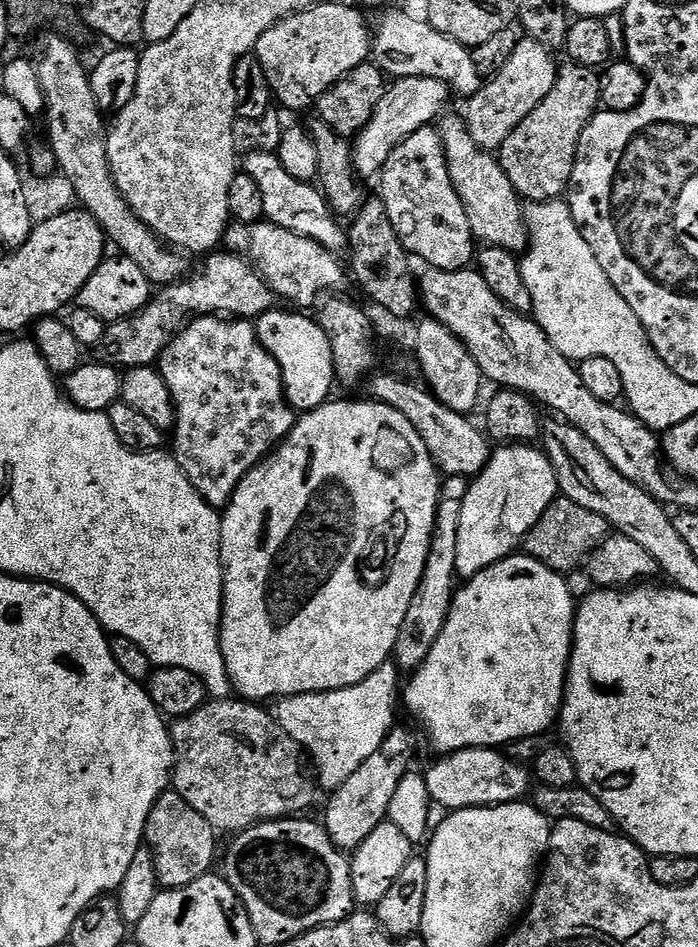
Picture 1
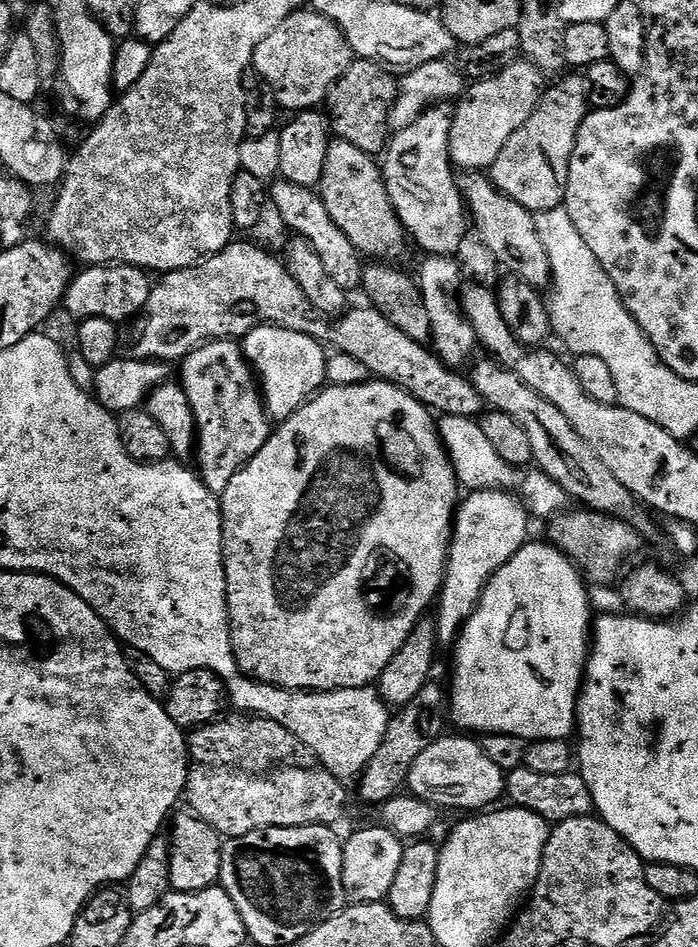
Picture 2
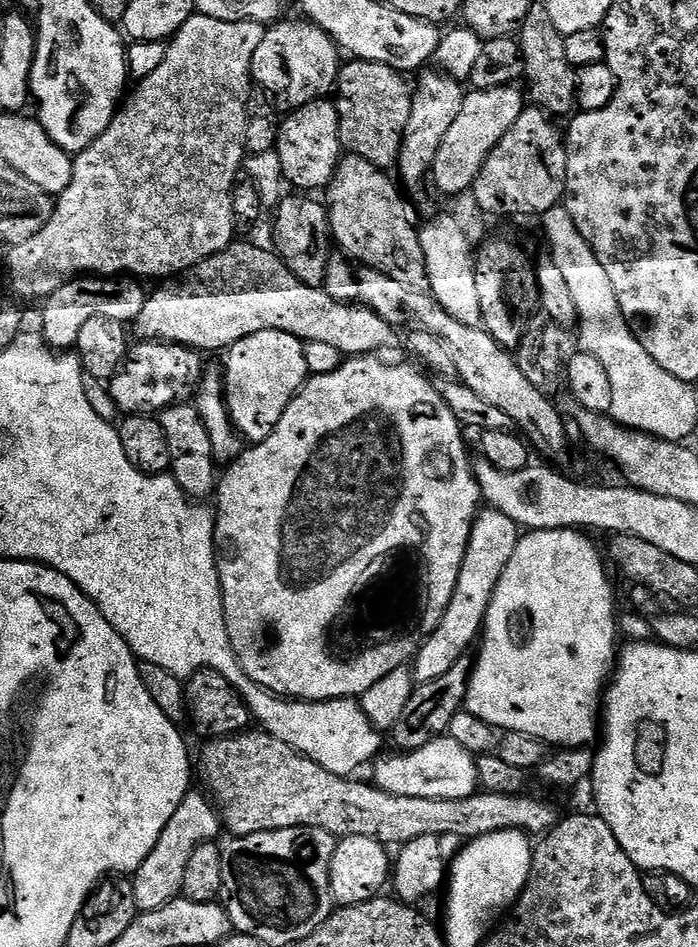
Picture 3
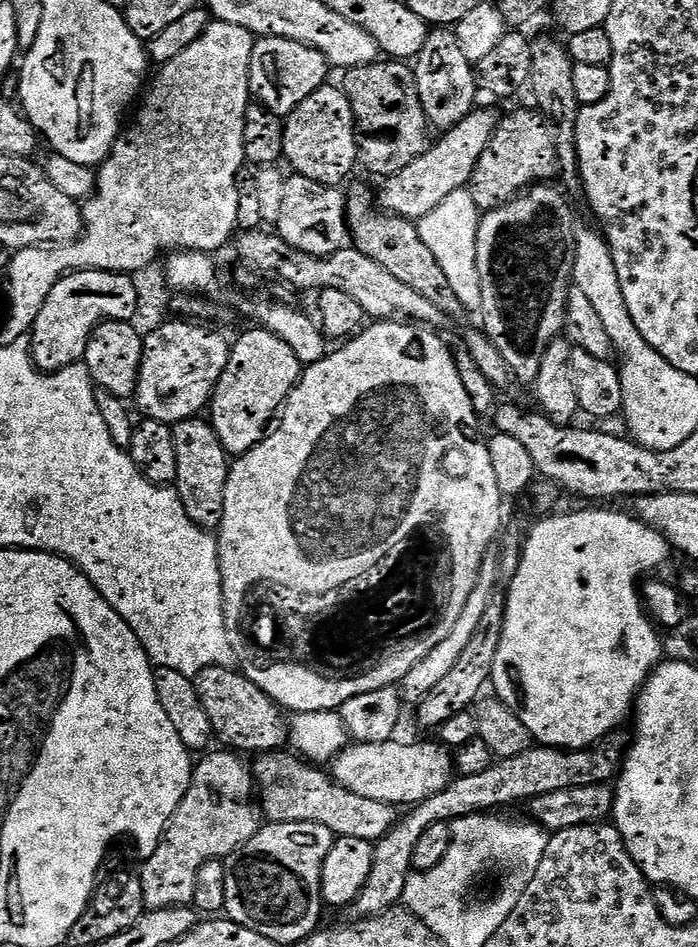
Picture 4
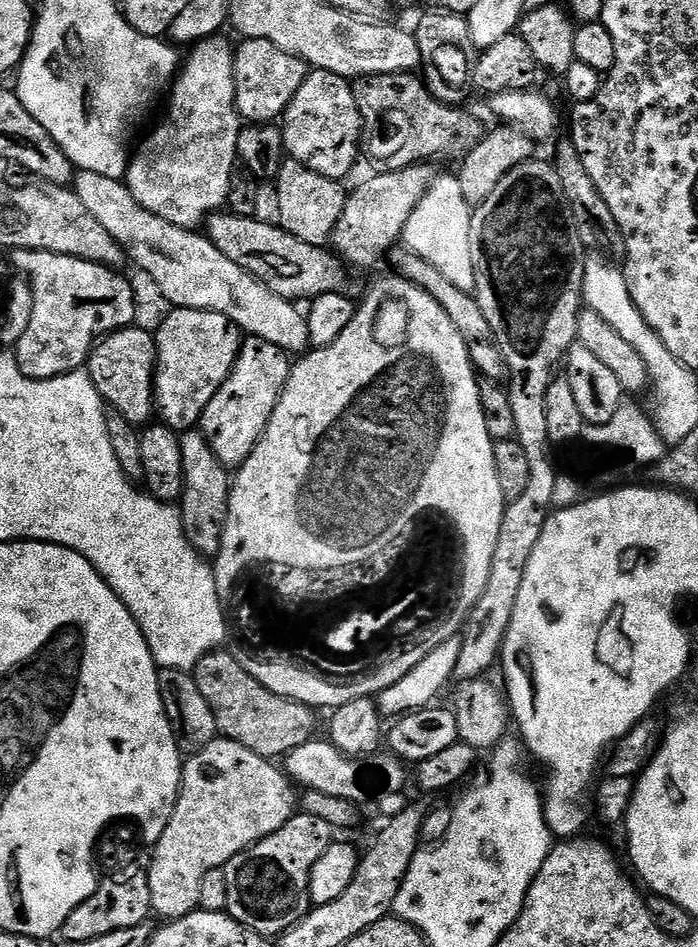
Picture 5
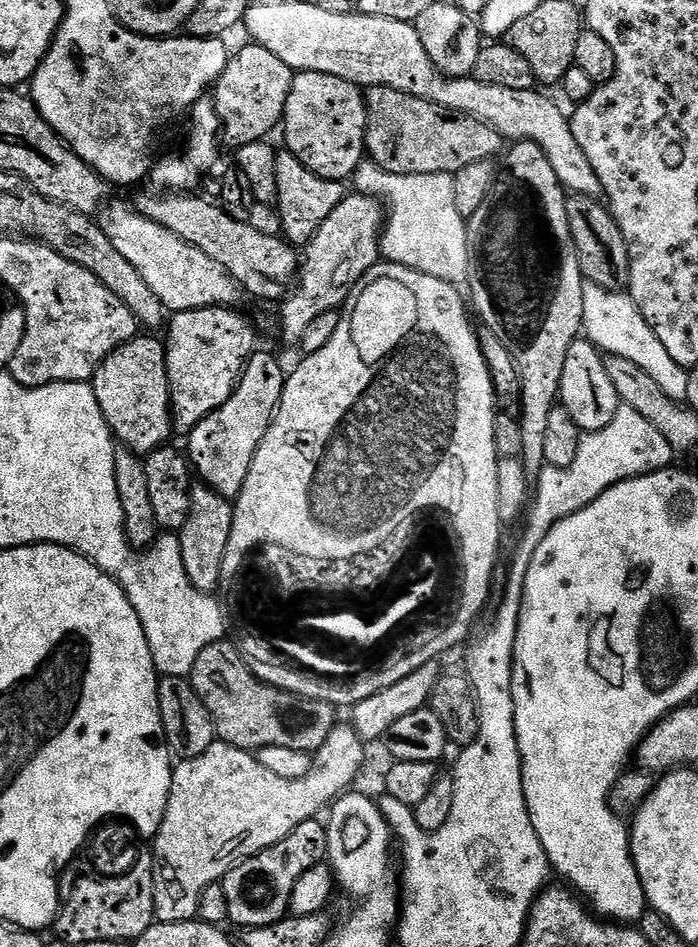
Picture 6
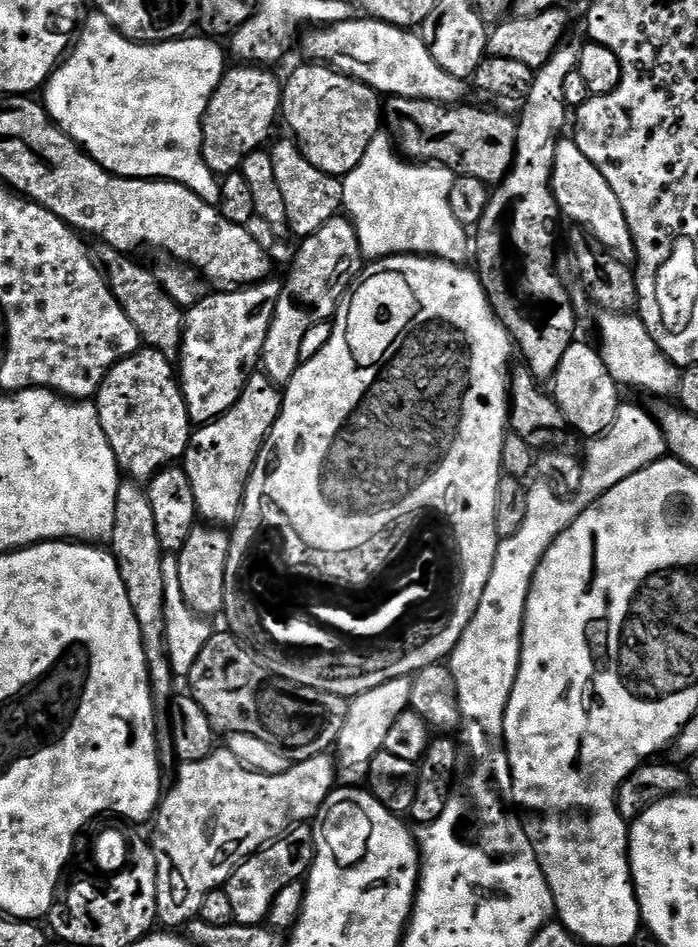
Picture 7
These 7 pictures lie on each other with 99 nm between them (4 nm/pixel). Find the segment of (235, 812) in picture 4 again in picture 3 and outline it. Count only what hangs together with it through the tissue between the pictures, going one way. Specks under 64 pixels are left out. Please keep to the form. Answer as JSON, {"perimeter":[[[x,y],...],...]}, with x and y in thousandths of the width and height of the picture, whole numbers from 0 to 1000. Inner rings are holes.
{"perimeter":[[[271,835],[255,855],[249,855],[249,864],[238,868],[238,876],[232,876],[221,898],[215,898],[209,910],[203,910],[203,914],[198,914],[198,919],[188,926],[195,957],[201,963],[219,963],[254,949],[264,941],[266,919],[272,914],[278,898],[284,898],[284,893],[308,888],[309,882],[315,876],[318,879],[318,863],[311,850],[291,835],[281,835]]]}

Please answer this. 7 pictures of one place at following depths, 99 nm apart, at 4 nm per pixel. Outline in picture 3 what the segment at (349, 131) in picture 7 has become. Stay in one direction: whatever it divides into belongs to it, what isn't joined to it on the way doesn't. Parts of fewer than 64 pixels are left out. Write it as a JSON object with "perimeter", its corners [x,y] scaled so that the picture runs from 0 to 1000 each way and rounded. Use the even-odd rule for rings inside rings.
{"perimeter":[[[460,103],[447,106],[433,113],[414,117],[414,122],[405,124],[395,140],[395,155],[393,159],[398,167],[404,167],[404,184],[414,195],[424,201],[447,201],[441,199],[468,200],[470,194],[479,188],[481,176],[490,168],[490,153],[487,151],[487,120],[480,109],[474,105]]]}

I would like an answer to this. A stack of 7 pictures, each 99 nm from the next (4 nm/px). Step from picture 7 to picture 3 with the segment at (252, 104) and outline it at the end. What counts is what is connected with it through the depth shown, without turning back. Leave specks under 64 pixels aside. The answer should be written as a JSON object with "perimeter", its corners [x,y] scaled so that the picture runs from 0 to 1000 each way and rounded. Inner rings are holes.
{"perimeter":[[[436,19],[413,20],[388,26],[375,44],[370,44],[370,53],[364,53],[361,62],[360,83],[365,88],[368,84],[397,111],[414,110],[411,113],[423,116],[447,106],[468,102],[480,94],[481,79],[490,71],[490,55],[481,43],[454,25]]]}

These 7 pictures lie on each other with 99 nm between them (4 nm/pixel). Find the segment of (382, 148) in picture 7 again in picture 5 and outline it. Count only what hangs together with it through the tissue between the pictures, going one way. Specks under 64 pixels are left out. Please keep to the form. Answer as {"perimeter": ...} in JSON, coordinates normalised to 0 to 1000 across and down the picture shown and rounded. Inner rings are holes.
{"perimeter":[[[629,185],[595,220],[593,226],[583,232],[576,258],[583,265],[616,277],[616,281],[628,281],[639,298],[656,302],[656,306],[663,308],[681,309],[679,276],[673,272],[676,225],[675,216],[668,213],[662,203],[658,187]]]}

